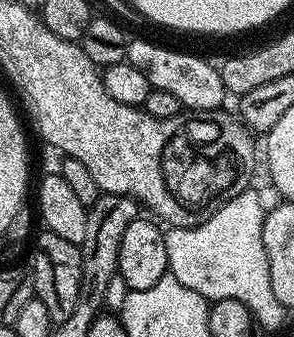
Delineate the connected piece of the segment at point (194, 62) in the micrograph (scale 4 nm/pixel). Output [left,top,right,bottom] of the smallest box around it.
[126,38,228,113]

